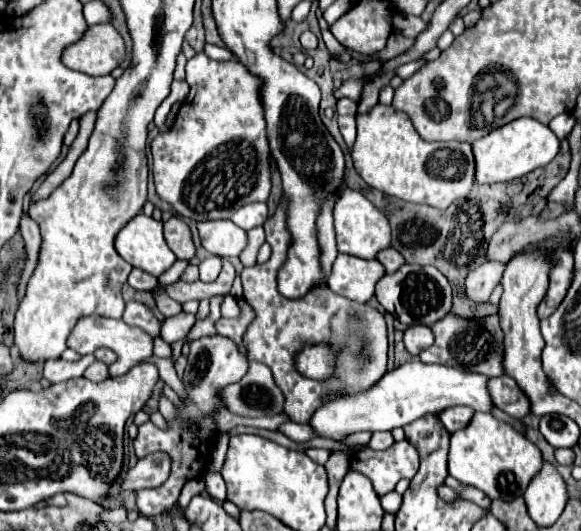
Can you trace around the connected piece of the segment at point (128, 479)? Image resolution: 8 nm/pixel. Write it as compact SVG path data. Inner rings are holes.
M154 452L138 460L134 468L126 472L122 478L124 490L140 490L140 488L158 488L170 476L172 458L164 452Z

